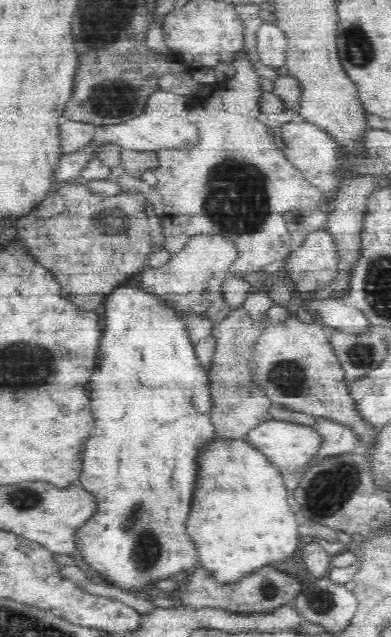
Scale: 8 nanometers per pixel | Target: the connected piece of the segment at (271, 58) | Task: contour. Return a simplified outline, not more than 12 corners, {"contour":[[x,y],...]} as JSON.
{"contour":[[267,19],[256,31],[258,57],[265,66],[284,65],[284,31]]}

